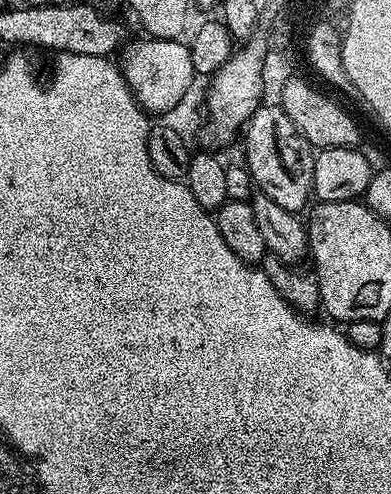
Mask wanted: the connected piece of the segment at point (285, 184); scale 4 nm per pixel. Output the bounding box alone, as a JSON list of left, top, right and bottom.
[244,106,316,213]

